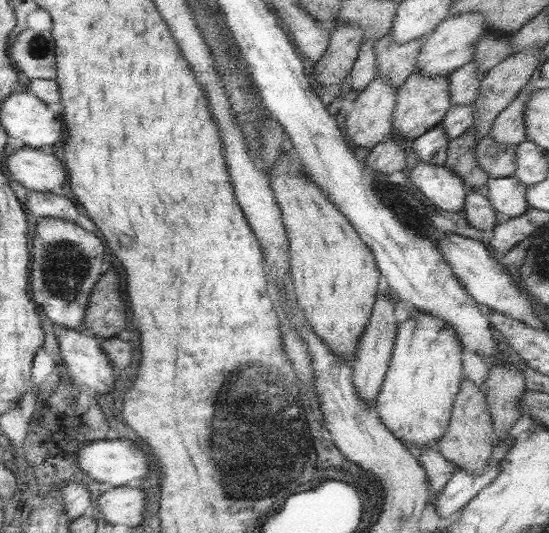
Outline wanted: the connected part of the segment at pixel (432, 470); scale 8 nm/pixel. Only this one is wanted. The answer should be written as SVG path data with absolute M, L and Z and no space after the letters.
M436 443L420 449L420 457L417 460L420 462L424 474L426 474L426 482L428 482L430 489L429 503L432 504L436 494L440 492L440 488L446 484L456 468L438 453Z

